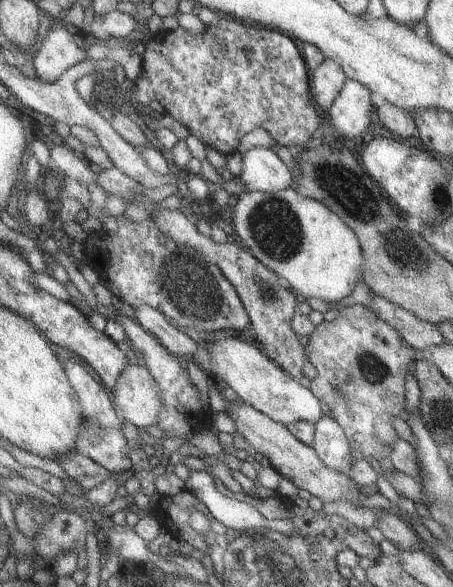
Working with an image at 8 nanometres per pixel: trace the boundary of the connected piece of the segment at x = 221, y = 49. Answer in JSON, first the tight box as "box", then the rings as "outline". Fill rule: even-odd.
{"box":[130,16,321,155],"outline":[[[223,16],[218,24],[212,24],[212,26],[205,28],[205,32],[201,34],[188,32],[181,27],[172,31],[161,30],[157,34],[148,34],[140,45],[143,58],[142,73],[140,74],[140,77],[131,84],[130,94],[132,96],[132,101],[136,105],[148,105],[152,101],[158,100],[162,107],[164,107],[165,113],[170,114],[174,120],[178,121],[182,126],[185,126],[192,137],[199,139],[206,147],[216,149],[223,155],[236,153],[242,137],[258,127],[262,127],[266,130],[276,143],[279,143],[284,147],[291,148],[292,150],[304,148],[312,137],[312,134],[318,129],[318,126],[321,125],[309,94],[310,72],[307,70],[305,61],[301,56],[301,50],[298,48],[299,46],[292,41],[292,38],[288,38],[288,36],[284,36],[282,33],[278,34],[276,33],[276,30],[270,31],[270,28],[266,30],[266,28],[263,27],[254,28],[254,26],[247,22],[243,22],[242,20],[236,21],[234,18],[225,17],[226,16]],[[247,49],[252,50],[250,58],[245,56]]]}

